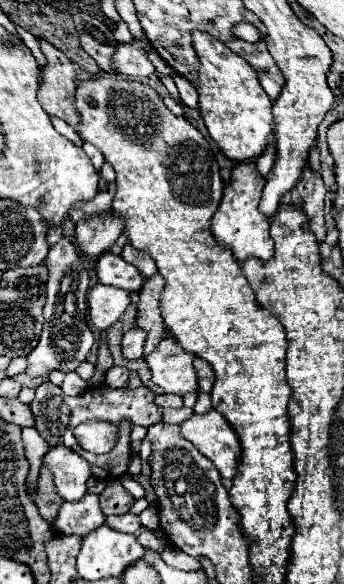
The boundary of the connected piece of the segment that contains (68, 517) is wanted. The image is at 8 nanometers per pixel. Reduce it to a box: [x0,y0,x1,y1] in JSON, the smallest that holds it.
[54,493,104,537]

